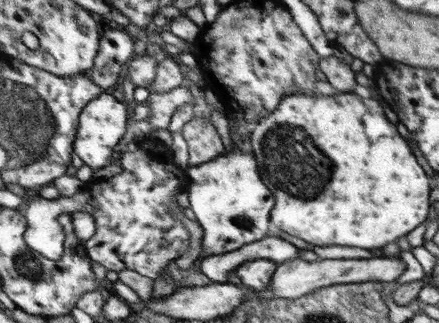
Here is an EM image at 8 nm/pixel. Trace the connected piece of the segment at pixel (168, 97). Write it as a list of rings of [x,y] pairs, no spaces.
[[[181,86],[172,91],[151,94],[146,102],[151,112],[147,120],[152,130],[169,129],[170,121],[178,109],[195,103],[194,92],[193,89]]]

